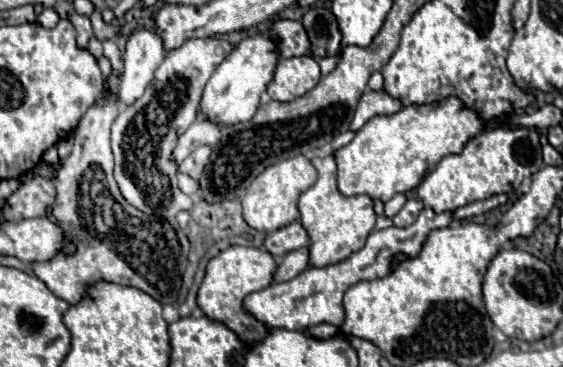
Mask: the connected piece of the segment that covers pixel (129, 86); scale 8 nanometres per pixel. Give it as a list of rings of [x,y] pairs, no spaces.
[[[140,29],[130,35],[124,51],[124,73],[120,83],[120,101],[124,105],[132,105],[132,101],[142,97],[164,57],[162,41],[154,31]]]

